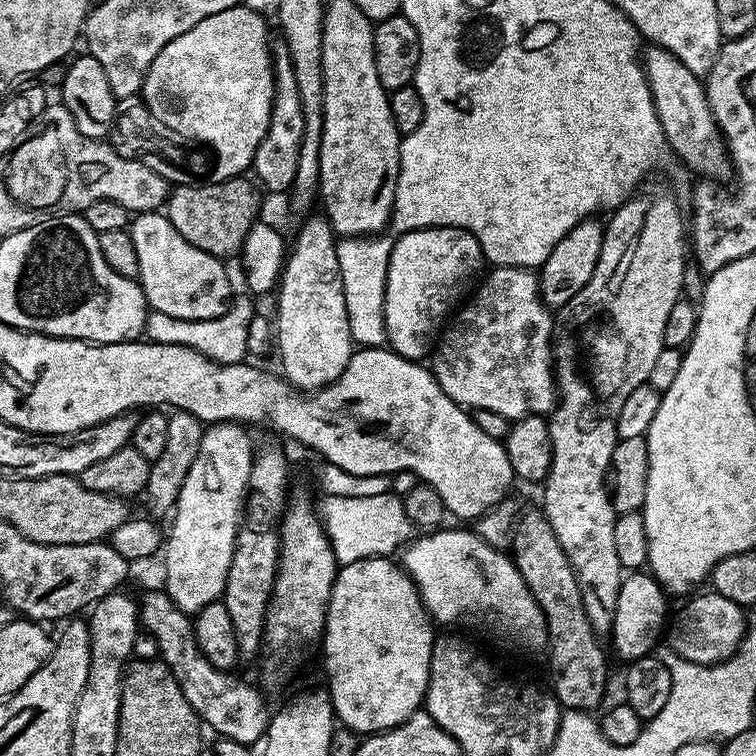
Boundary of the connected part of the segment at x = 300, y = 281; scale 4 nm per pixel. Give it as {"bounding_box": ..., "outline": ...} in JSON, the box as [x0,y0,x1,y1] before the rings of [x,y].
{"bounding_box":[276,215,354,393],"outline":[[[323,215],[312,216],[296,232],[296,241],[291,241],[284,267],[278,281],[276,296],[276,344],[280,347],[280,364],[284,367],[283,379],[294,388],[307,393],[324,388],[334,382],[346,370],[354,351],[350,334],[350,318],[346,314],[346,294],[342,290],[342,274],[336,253],[337,237],[332,225]]]}

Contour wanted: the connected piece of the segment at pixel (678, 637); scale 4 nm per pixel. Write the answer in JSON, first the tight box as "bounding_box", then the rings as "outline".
{"bounding_box":[666,590,746,665],"outline":[[[711,590],[695,596],[686,602],[689,603],[669,623],[666,638],[668,634],[671,653],[698,665],[723,663],[736,652],[743,640],[746,631],[745,611],[739,604]]]}

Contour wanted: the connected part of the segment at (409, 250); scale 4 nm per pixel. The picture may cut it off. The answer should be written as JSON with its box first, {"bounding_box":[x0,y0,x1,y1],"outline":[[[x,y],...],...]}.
{"bounding_box":[386,228,485,361],"outline":[[[419,228],[397,235],[386,270],[387,347],[407,360],[423,361],[458,305],[475,289],[485,268],[482,246],[465,228]]]}

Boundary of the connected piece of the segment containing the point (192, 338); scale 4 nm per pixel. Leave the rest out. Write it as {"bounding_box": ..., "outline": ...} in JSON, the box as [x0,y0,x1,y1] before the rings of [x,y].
{"bounding_box":[144,294,256,364],"outline":[[[248,294],[243,295],[237,295],[233,299],[226,310],[226,314],[222,314],[218,318],[210,318],[209,320],[183,320],[182,318],[170,318],[170,314],[149,311],[148,320],[144,323],[147,339],[154,344],[173,344],[174,346],[193,348],[206,358],[216,360],[219,364],[239,364],[247,357],[244,355],[248,352],[248,335],[252,332],[252,315],[256,312],[255,306],[252,305],[253,297]]]}

